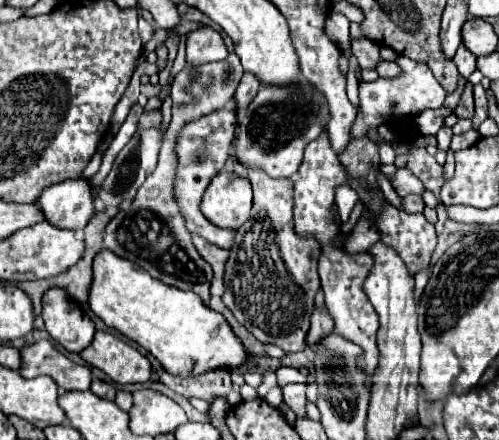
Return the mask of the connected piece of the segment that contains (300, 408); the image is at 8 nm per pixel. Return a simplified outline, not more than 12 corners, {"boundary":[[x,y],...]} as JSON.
{"boundary":[[306,384],[282,388],[284,404],[306,416]]}

